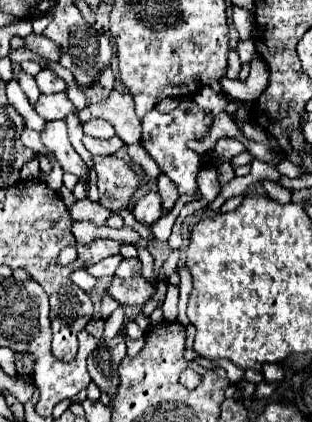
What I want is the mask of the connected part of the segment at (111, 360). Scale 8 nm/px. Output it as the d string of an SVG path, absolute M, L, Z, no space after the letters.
M116 335L112 341L100 339L98 349L90 355L88 371L92 381L104 391L110 399L116 397L118 391L118 365L126 357L124 337Z

